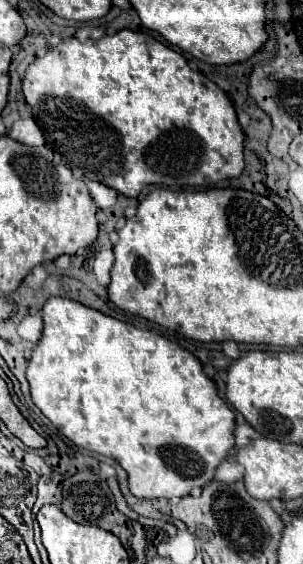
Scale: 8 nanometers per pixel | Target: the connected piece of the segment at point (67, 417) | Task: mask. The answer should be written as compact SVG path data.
M59 296L47 298L47 304L43 304L41 316L43 316L43 332L41 332L41 338L39 338L39 342L37 342L31 358L29 358L25 374L27 374L27 380L31 384L33 404L53 422L53 426L61 434L65 434L79 448L115 458L127 470L129 488L137 498L173 498L173 496L181 498L181 496L189 494L191 488L205 486L205 484L211 482L215 466L219 462L223 462L225 456L235 446L235 440L233 440L235 416L227 408L227 404L217 396L215 382L205 376L201 362L191 352L187 352L179 344L175 344L175 342L171 342L171 340L167 340L167 338L163 338L163 336L159 336L151 330L141 330L133 324L115 320L115 318L111 318L111 316L99 312L99 310L93 310L93 308L83 306L81 302L75 302L75 300L69 300L69 298L59 298Z

